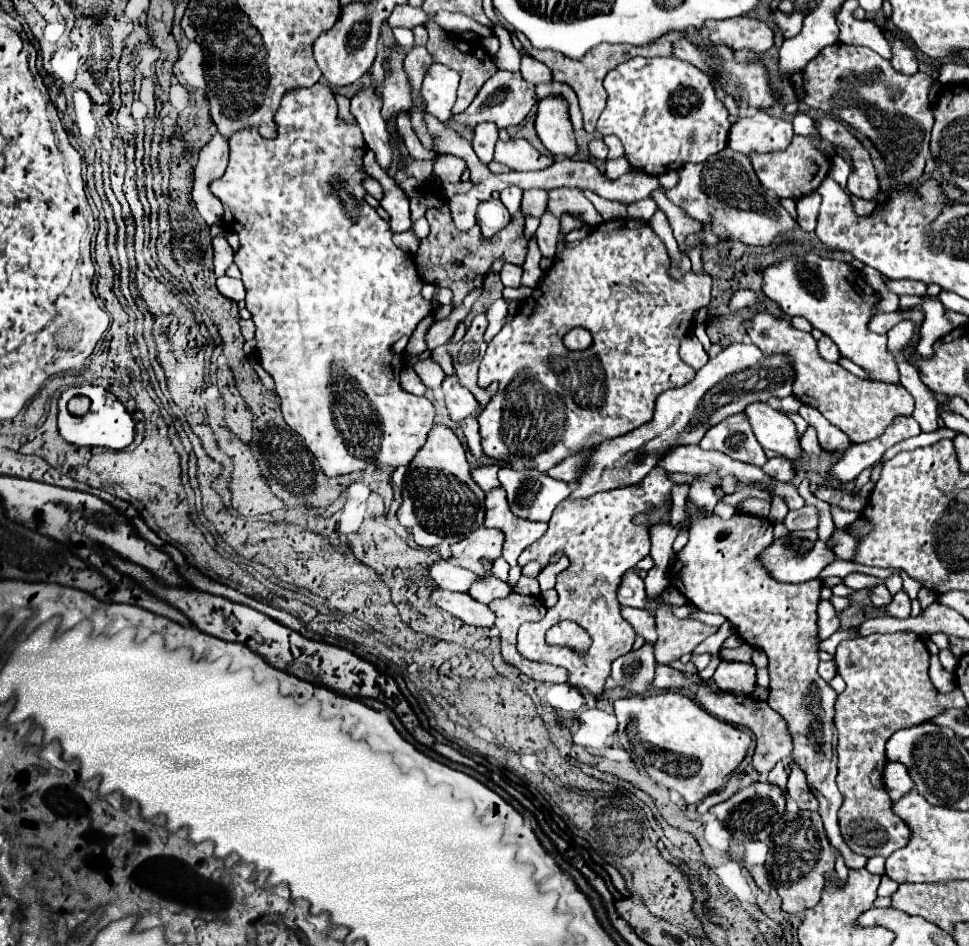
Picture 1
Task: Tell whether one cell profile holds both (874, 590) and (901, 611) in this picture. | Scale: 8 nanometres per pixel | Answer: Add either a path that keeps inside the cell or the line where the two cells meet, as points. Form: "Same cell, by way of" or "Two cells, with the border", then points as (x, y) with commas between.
Two cells, with the border (879, 608), (880, 606), (886, 605), (888, 604), (888, 602), (891, 602), (892, 596)

